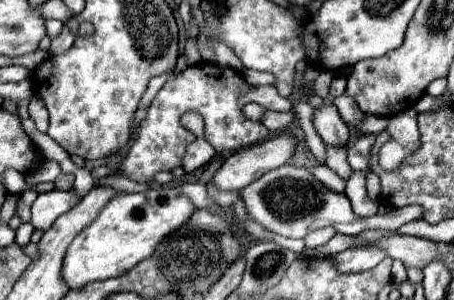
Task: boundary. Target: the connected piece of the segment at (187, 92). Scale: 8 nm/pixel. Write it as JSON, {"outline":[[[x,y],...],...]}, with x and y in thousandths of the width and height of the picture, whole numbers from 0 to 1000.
{"outline":[[[441,210],[383,250],[348,303],[335,350],[326,357],[326,383],[308,417],[304,463],[286,490],[278,530],[269,537],[264,563],[273,590],[286,590],[304,610],[330,610],[339,597],[339,577],[374,570],[388,550],[396,550],[396,530],[405,523],[405,490],[432,463],[414,430],[396,417],[396,390],[410,370],[436,370],[449,390],[449,457],[480,510],[524,503],[568,470],[581,470],[595,450],[595,437],[573,403],[551,403],[533,377],[533,357],[551,337],[573,343],[581,363],[599,370],[643,370],[643,343],[630,323],[621,323],[608,290],[551,290],[533,263],[529,237],[507,223]]]}

